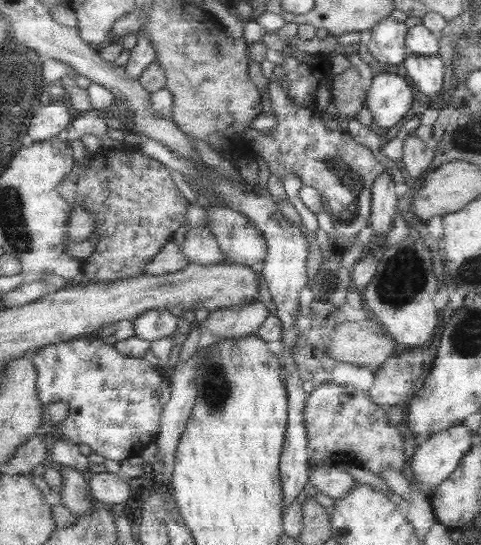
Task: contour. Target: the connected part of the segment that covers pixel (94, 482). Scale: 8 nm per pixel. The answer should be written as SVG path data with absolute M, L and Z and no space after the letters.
M100 472L88 474L91 498L102 505L125 503L133 489L120 473Z

